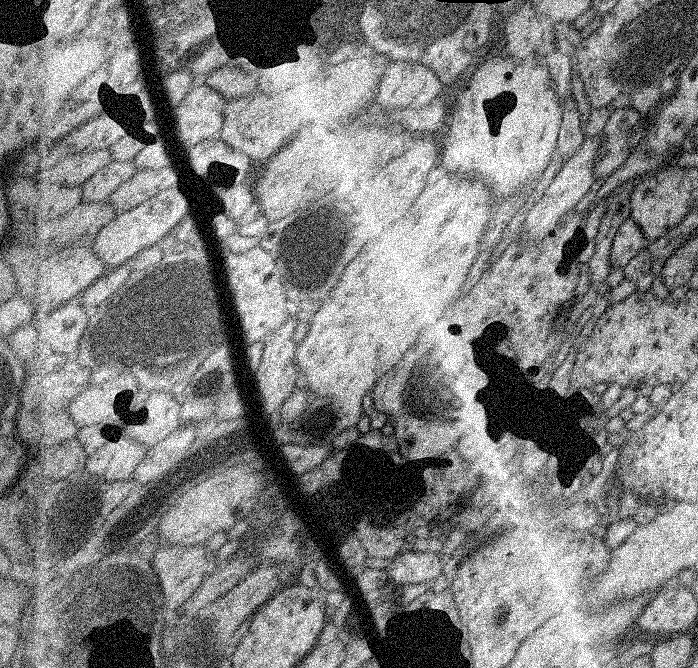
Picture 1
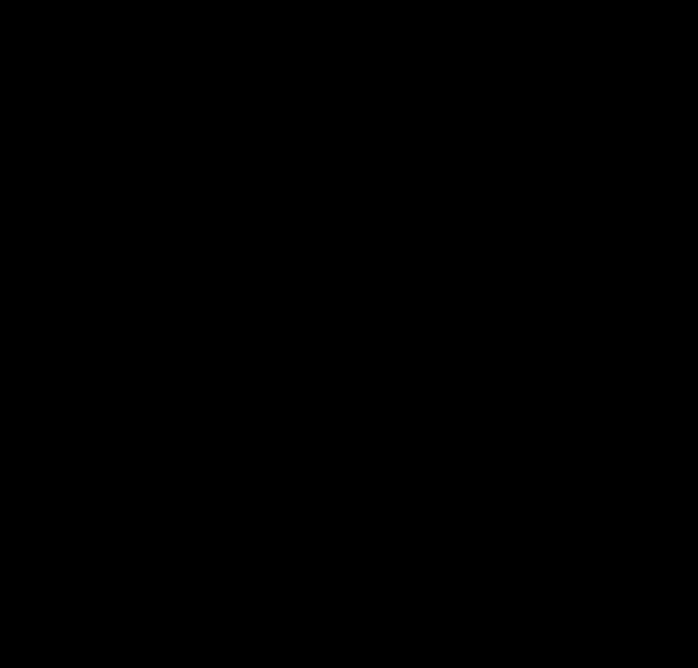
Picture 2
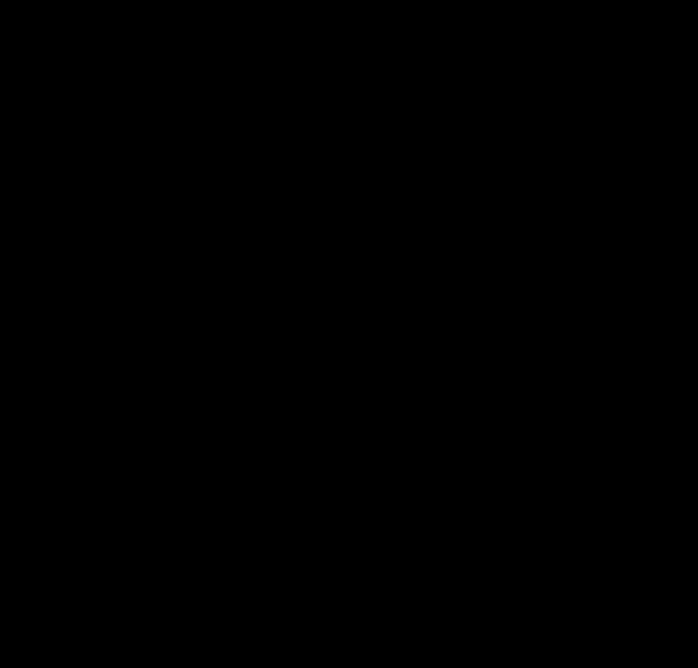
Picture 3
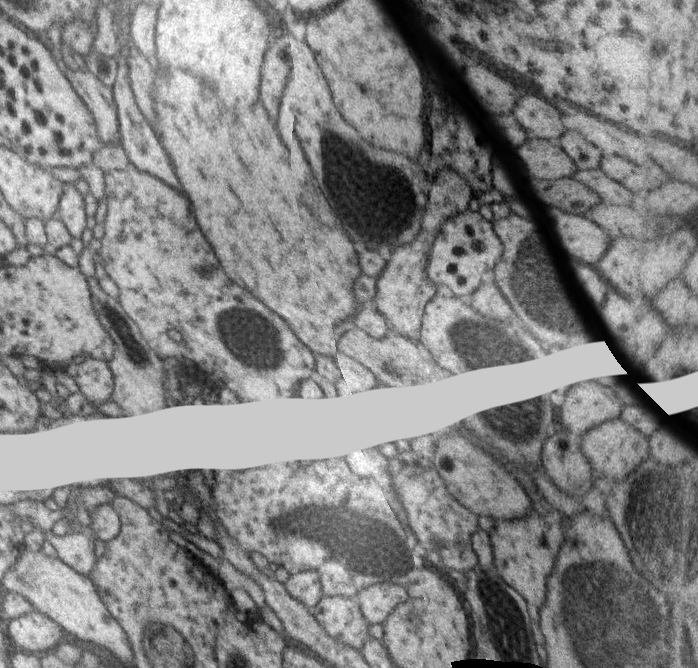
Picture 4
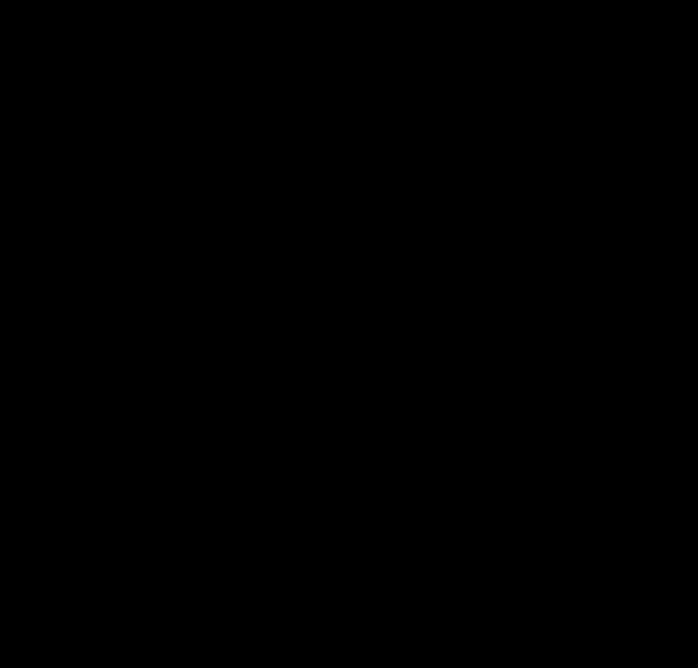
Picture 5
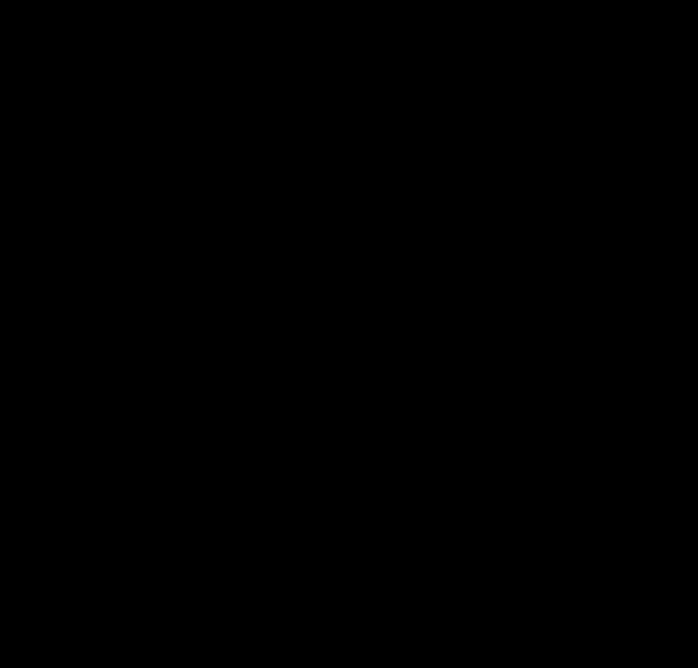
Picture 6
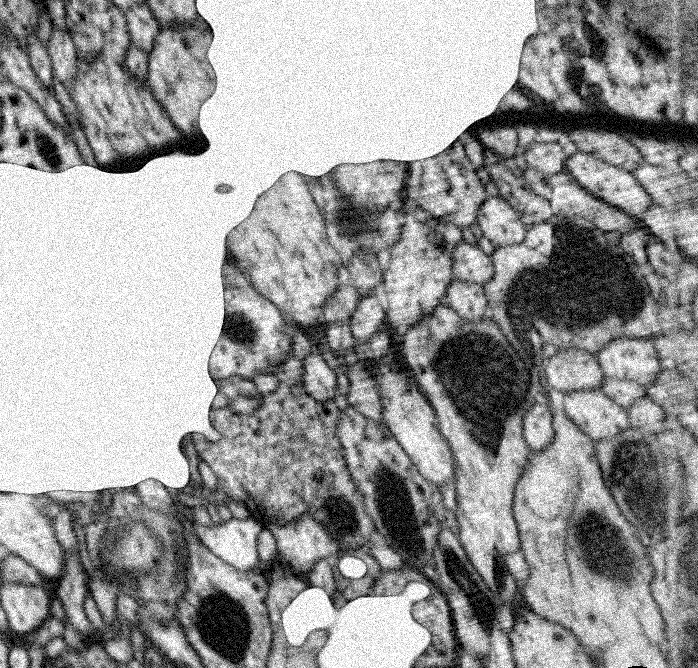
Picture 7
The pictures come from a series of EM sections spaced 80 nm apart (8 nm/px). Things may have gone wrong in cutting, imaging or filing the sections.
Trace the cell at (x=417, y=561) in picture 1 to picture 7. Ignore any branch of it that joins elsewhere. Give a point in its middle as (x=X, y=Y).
(x=300, y=545)

